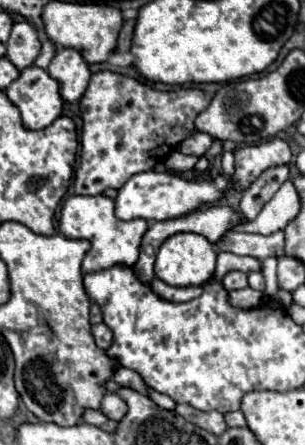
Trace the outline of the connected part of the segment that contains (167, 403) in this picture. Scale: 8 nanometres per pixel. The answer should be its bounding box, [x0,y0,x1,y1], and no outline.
[149,391,177,411]

